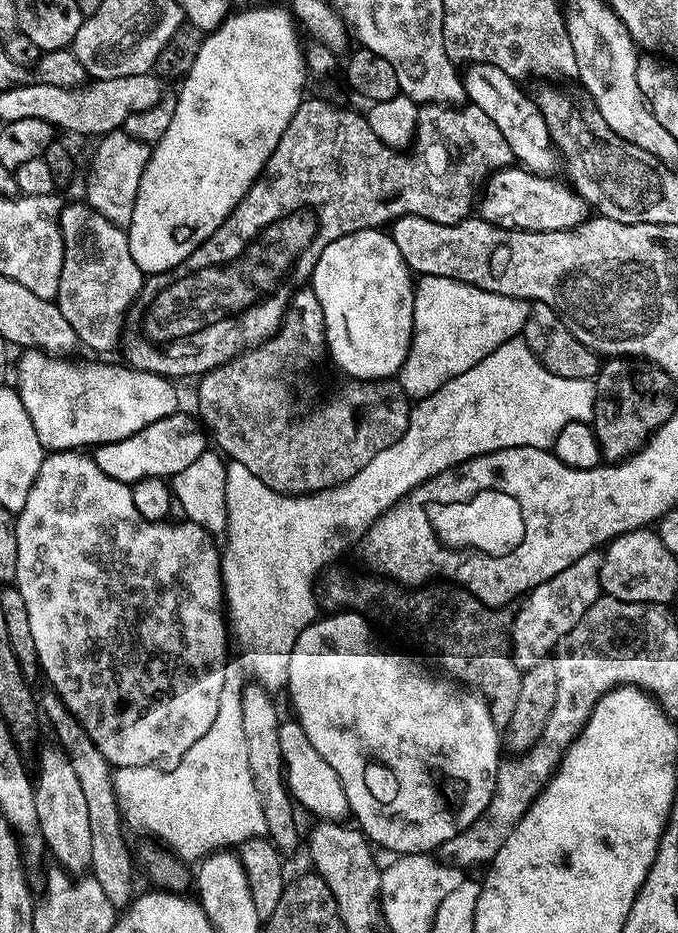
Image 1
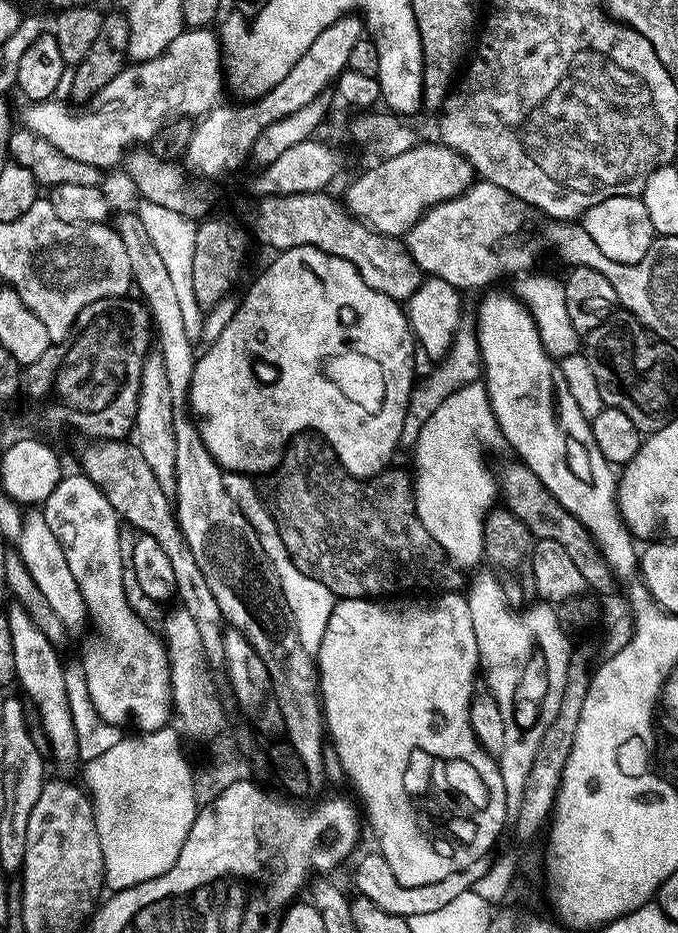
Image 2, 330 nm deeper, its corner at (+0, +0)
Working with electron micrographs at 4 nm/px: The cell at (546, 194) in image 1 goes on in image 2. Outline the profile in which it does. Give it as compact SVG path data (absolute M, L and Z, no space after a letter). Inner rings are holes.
M420 142L405 153L373 163L342 195L348 211L374 231L400 238L434 206L463 196L474 183L472 164L444 143L435 143Z

